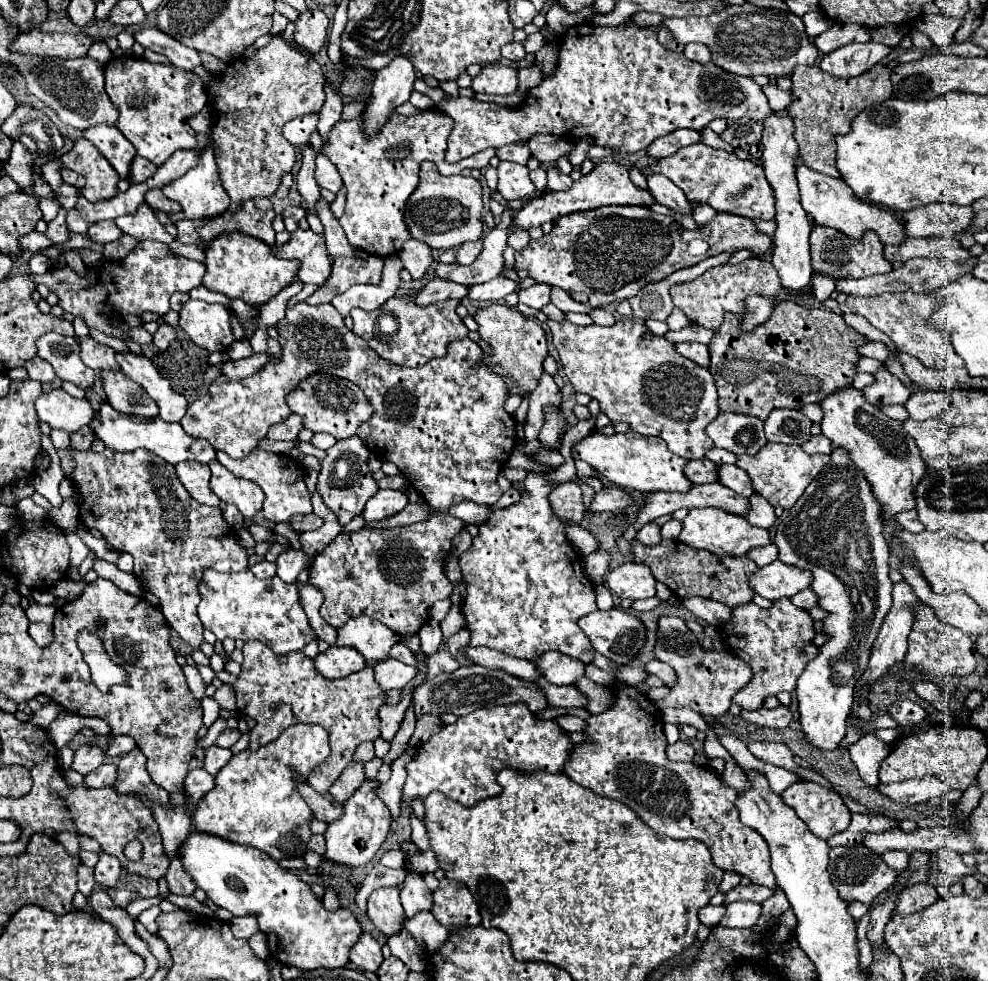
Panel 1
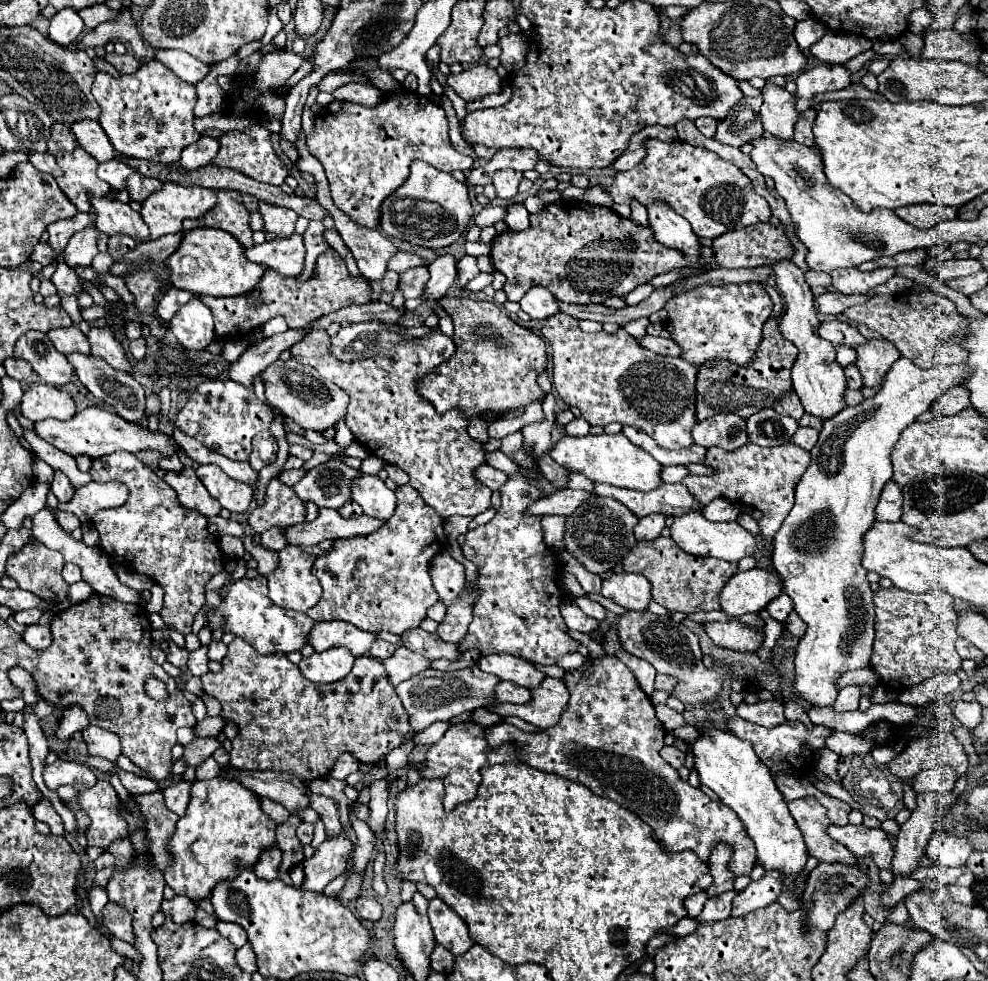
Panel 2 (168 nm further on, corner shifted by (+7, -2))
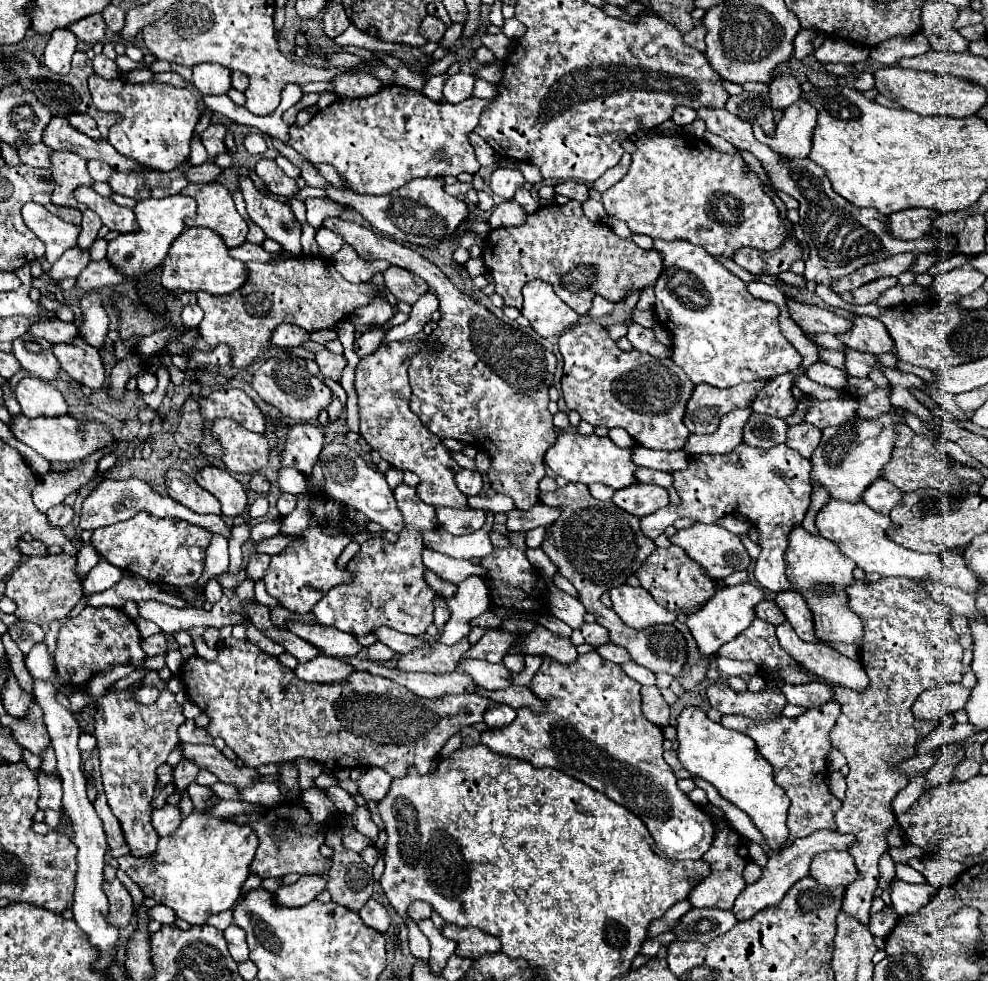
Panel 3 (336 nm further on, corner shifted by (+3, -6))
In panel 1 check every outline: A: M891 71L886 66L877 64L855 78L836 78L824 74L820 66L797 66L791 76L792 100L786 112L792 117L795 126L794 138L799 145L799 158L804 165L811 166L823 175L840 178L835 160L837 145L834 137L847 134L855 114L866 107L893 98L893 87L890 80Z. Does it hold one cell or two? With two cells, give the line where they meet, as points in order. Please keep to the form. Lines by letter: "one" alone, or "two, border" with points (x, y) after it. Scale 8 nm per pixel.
A: one

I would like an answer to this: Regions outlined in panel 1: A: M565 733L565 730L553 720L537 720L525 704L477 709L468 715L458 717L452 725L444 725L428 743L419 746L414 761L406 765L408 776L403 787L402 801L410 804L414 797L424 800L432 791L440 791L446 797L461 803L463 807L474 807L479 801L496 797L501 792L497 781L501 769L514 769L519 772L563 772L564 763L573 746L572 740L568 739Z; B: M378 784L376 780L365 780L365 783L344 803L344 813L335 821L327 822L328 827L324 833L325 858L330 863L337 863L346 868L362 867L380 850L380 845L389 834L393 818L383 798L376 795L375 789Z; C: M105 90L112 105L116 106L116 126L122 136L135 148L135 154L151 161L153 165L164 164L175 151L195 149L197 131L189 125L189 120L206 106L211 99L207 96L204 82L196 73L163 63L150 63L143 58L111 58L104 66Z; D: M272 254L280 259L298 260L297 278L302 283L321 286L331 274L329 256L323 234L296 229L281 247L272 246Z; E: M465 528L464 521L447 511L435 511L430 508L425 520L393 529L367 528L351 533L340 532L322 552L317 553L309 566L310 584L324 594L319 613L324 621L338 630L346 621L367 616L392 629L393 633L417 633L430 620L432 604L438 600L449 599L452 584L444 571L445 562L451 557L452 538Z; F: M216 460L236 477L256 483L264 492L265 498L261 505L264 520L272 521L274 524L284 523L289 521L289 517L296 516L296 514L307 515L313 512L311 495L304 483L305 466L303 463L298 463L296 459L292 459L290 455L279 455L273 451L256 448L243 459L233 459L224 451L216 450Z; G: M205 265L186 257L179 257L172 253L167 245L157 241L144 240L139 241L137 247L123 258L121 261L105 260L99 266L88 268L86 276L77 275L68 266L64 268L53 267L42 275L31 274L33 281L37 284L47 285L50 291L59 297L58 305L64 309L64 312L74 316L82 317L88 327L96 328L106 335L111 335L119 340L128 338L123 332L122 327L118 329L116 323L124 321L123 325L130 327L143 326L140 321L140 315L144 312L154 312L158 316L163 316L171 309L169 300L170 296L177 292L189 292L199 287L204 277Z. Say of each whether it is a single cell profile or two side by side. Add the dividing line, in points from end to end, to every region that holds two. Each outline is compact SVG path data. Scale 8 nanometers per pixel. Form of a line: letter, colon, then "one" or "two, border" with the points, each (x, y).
A: one
B: one
C: one
D: one
E: one
F: one
G: one

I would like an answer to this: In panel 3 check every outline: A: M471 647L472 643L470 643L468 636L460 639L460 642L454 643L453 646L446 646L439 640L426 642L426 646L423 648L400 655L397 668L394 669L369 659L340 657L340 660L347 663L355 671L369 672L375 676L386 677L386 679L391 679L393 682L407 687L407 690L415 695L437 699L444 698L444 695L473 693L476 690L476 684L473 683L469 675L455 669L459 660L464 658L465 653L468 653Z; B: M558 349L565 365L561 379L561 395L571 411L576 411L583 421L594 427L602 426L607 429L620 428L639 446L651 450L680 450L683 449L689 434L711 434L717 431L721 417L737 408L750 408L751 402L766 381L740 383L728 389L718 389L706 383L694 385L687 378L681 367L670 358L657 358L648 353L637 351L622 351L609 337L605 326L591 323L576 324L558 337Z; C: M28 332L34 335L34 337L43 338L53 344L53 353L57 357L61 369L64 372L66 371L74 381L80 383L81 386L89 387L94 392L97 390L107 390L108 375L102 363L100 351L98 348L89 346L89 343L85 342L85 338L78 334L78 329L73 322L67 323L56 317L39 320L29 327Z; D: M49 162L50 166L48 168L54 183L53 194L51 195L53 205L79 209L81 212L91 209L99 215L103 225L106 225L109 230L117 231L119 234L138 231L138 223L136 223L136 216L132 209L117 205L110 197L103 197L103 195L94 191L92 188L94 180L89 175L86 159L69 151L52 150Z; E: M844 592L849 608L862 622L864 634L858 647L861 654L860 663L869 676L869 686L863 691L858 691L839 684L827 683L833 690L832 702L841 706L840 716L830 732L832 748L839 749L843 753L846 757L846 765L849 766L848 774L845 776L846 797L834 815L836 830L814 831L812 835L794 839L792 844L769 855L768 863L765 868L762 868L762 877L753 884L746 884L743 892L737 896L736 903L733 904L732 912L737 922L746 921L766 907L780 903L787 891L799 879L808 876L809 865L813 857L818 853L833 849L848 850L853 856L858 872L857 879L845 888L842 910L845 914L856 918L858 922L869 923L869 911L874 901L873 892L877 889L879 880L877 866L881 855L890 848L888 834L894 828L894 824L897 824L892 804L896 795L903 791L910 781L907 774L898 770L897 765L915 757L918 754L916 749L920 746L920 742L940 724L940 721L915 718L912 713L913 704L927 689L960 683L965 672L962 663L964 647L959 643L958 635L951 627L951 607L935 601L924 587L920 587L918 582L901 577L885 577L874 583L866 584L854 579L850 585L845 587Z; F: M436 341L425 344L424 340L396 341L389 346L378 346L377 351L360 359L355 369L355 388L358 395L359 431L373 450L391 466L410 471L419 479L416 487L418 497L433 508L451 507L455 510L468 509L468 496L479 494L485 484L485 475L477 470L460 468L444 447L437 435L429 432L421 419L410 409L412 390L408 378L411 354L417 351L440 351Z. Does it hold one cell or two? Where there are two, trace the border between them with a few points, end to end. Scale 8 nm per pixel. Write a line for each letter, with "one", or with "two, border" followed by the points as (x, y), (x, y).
A: two, border (396, 668), (405, 671), (428, 671), (435, 673), (450, 672), (455, 669)
B: two, border (695, 385), (686, 402), (682, 418), (682, 422), (690, 433)
C: two, border (78, 334), (69, 342), (53, 344)
D: two, border (91, 187), (80, 185), (72, 193), (77, 201), (80, 201), (88, 208)
E: two, border (835, 830), (850, 834), (854, 838), (854, 841), (847, 847), (848, 849)
F: two, border (460, 468), (454, 474), (453, 479), (456, 486), (467, 496)

